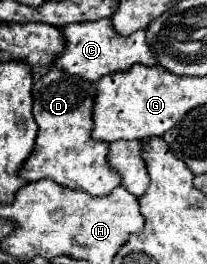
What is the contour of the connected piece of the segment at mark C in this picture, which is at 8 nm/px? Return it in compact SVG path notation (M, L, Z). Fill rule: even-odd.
M99 19L99 21L83 21L83 23L71 23L61 27L61 35L65 39L65 49L55 57L53 65L61 69L67 75L81 77L85 81L97 81L105 75L111 73L125 73L129 71L135 63L141 65L155 65L153 51L149 49L145 41L143 31L135 31L129 37L121 37L113 31L109 19Z

